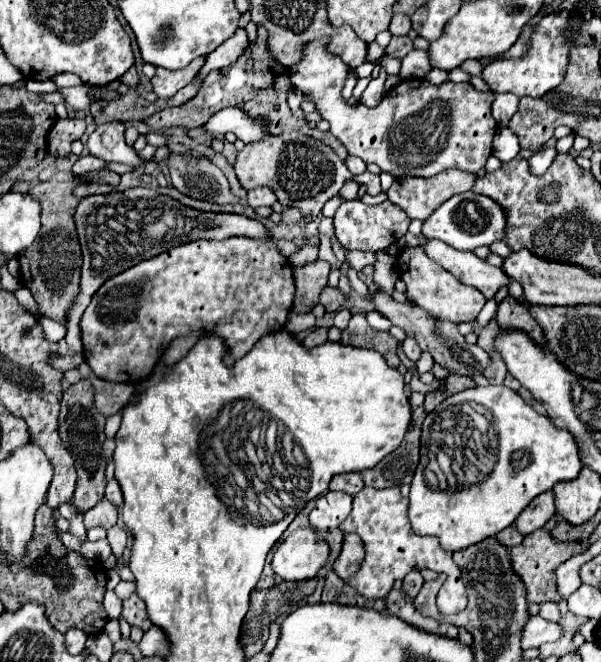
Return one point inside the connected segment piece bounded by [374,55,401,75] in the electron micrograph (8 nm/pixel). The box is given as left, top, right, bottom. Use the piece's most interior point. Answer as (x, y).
(392, 66)

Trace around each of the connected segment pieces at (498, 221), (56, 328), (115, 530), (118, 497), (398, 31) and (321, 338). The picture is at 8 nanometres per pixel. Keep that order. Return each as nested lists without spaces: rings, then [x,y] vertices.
[[[466,191],[466,193],[454,195],[448,201],[444,201],[424,221],[422,233],[428,239],[440,239],[440,241],[452,245],[454,249],[474,251],[480,245],[490,245],[490,243],[494,243],[494,241],[498,241],[498,239],[504,237],[504,233],[506,233],[506,213],[490,197]]]
[[[40,317],[40,327],[44,331],[44,337],[52,343],[58,343],[60,339],[64,339],[64,333],[66,333],[66,327],[62,327],[58,321],[52,321],[52,319],[46,319],[46,317]]]
[[[114,525],[112,529],[108,529],[108,543],[110,543],[110,547],[112,547],[112,551],[114,551],[116,557],[122,555],[122,551],[126,547],[126,539],[128,537],[126,537],[126,531],[122,527]]]
[[[114,479],[106,485],[104,497],[108,497],[108,501],[112,501],[112,505],[116,505],[116,507],[122,505],[122,491],[120,491],[120,485]]]
[[[394,15],[392,21],[390,21],[390,27],[388,27],[388,31],[390,31],[392,35],[408,35],[410,29],[412,29],[410,19],[404,17],[404,15]]]
[[[318,327],[318,329],[314,329],[302,343],[306,345],[306,347],[316,347],[316,345],[322,345],[322,343],[326,343],[328,341],[328,329],[326,327]]]

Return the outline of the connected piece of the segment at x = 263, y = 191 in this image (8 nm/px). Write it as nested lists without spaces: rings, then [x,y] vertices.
[[[260,187],[260,189],[248,191],[248,203],[252,207],[262,207],[262,205],[268,205],[270,207],[274,201],[276,201],[276,195],[268,187]]]

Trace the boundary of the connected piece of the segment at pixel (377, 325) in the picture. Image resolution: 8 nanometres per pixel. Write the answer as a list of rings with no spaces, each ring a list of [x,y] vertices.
[[[370,311],[370,313],[366,313],[366,317],[368,317],[368,323],[370,323],[372,329],[388,331],[388,329],[392,327],[392,323],[390,323],[382,313],[378,313],[378,311]]]

